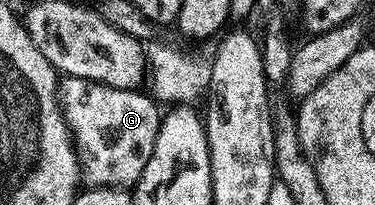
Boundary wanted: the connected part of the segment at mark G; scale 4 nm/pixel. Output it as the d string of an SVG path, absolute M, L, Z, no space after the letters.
M64 77L59 84L59 101L61 109L65 115L65 121L68 122L70 131L75 139L76 145L79 147L80 153L85 154L89 159L84 159L83 170L89 178L93 181L94 185L100 186L120 186L122 188L132 187L143 176L143 168L147 168L147 160L151 160L151 152L155 148L155 140L157 139L157 133L161 127L161 119L163 117L162 111L159 109L158 103L154 101L148 93L140 94L141 90L134 88L132 90L120 90L114 86L105 86L102 82L89 82L86 78L71 78Z

